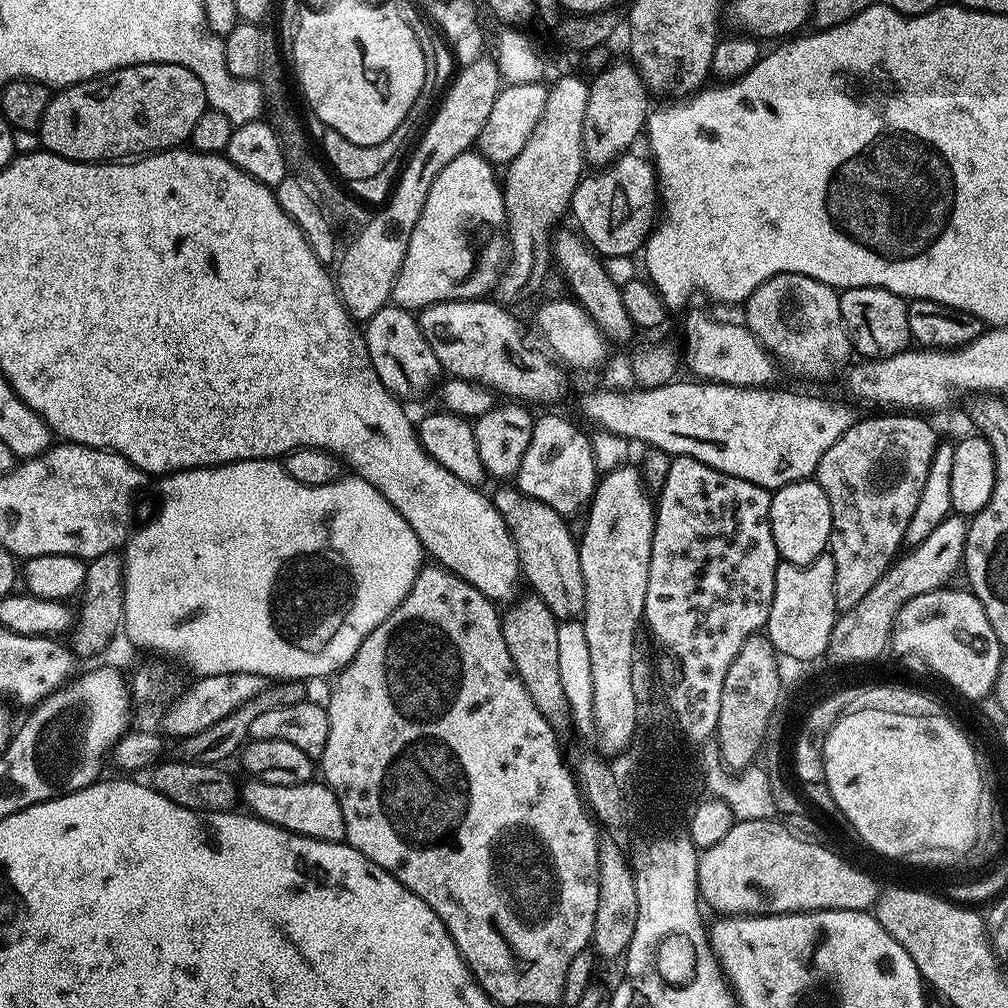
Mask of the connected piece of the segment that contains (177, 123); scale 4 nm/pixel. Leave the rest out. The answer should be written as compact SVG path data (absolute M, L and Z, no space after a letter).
M131 64L125 68L115 68L113 72L107 72L104 76L95 76L93 80L87 80L81 84L70 84L61 88L48 103L46 114L40 123L39 138L45 149L58 154L67 160L82 160L85 162L120 162L125 158L139 158L145 154L162 152L169 148L179 148L188 139L188 135L194 130L194 122L202 118L202 114L209 111L206 90L202 90L202 82L190 70L186 70L177 64Z

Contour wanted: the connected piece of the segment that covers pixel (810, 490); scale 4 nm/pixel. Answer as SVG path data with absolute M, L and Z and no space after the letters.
M815 479L799 480L772 492L770 530L774 534L777 557L786 564L809 564L825 555L832 538L832 515L826 490Z

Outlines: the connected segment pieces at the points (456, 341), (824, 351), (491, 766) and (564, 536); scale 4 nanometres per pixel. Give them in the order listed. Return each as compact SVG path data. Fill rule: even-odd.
M488 298L447 300L432 304L419 313L420 329L426 342L430 342L430 350L434 350L441 369L448 372L449 377L471 380L497 393L552 399L564 388L561 369L555 363L547 364L538 353L531 352L524 345L520 328L512 321L511 314L499 308L504 306L496 304L491 304Z
M787 272L770 278L750 294L742 311L748 315L747 328L777 361L785 360L810 376L843 369L849 363L848 355L853 355L852 341L840 313L840 292L809 276Z
M439 566L431 567L421 567L420 572L414 578L412 589L406 594L402 603L388 615L386 622L382 622L364 639L362 646L358 646L351 662L335 673L334 679L331 681L331 683L333 682L332 693L329 694L328 700L326 699L328 733L326 734L326 744L322 754L318 757L318 768L319 771L320 768L324 771L323 783L327 784L328 789L338 798L338 806L342 806L342 818L346 822L344 840L351 848L358 850L366 858L370 858L370 862L382 866L382 870L386 870L394 879L402 882L402 886L406 886L406 890L418 894L418 898L422 898L422 902L426 902L426 906L430 906L430 910L434 910L434 914L438 914L442 918L446 930L452 935L458 946L460 957L466 962L466 966L472 972L472 976L480 983L484 993L497 1005L554 1004L556 1006L560 1004L562 998L562 986L566 982L566 970L570 967L570 962L574 962L577 954L585 951L592 943L595 911L598 910L599 904L598 880L600 878L600 842L602 836L601 833L596 833L596 828L598 829L597 821L582 795L582 789L573 769L569 765L568 768L564 765L564 756L560 753L560 744L556 741L555 730L552 729L553 721L544 716L538 710L538 706L534 706L534 698L528 693L524 685L524 679L516 672L512 655L506 646L501 613L499 611L496 613L497 605L493 601L487 600L477 588L470 586L470 582L458 578L448 569Z
M500 486L496 493L491 493L492 505L502 514L506 526L516 543L518 558L520 559L520 570L526 584L529 584L531 591L556 615L557 621L575 620L583 617L586 606L586 582L582 578L582 562L580 561L580 545L577 537L572 536L568 529L569 521L559 516L553 508L546 506L526 495L515 486Z

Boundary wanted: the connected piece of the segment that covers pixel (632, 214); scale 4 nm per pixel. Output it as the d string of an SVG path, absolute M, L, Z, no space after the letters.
M625 154L616 157L615 160L603 165L599 170L589 171L581 176L578 186L572 195L570 205L570 216L576 219L575 227L580 236L601 257L610 256L632 256L639 253L644 247L644 241L648 238L648 233L654 227L654 219L658 214L658 185L656 173L653 165L647 159L640 156Z

